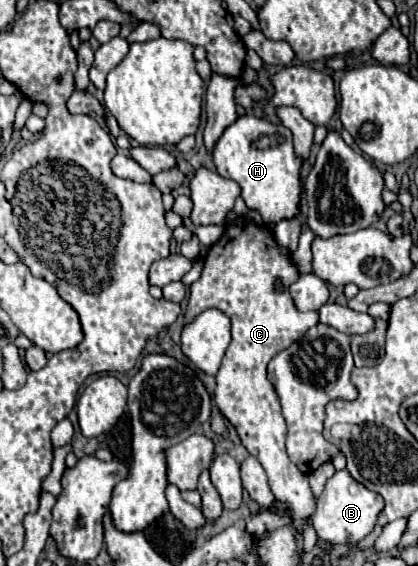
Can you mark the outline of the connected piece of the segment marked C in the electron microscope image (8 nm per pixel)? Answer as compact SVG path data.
M252 222L228 224L226 226L224 236L216 244L212 244L210 250L208 250L208 256L204 260L202 276L190 286L186 322L190 322L194 316L198 316L204 308L220 308L222 312L226 312L226 316L230 316L230 320L232 320L232 342L228 346L226 356L222 360L222 366L216 374L216 404L218 404L220 412L234 424L234 428L236 428L242 444L248 448L248 452L252 456L256 456L260 460L260 464L264 466L274 496L278 500L288 502L288 506L292 510L292 516L294 516L294 526L300 532L300 526L302 526L304 518L312 516L312 512L316 508L314 506L316 502L314 502L310 486L308 486L308 476L304 472L300 472L296 468L296 464L292 464L292 460L286 454L286 424L284 424L284 418L282 418L280 400L276 396L276 390L266 376L266 366L268 366L268 362L272 360L274 354L288 348L310 326L318 324L318 314L316 312L300 312L296 308L292 296L288 294L288 290L276 292L276 280L280 280L288 288L292 284L292 280L298 278L298 270L294 268L290 256L286 252L280 252L276 242L272 240L272 232L268 232L264 228L266 228L264 224L256 226Z

